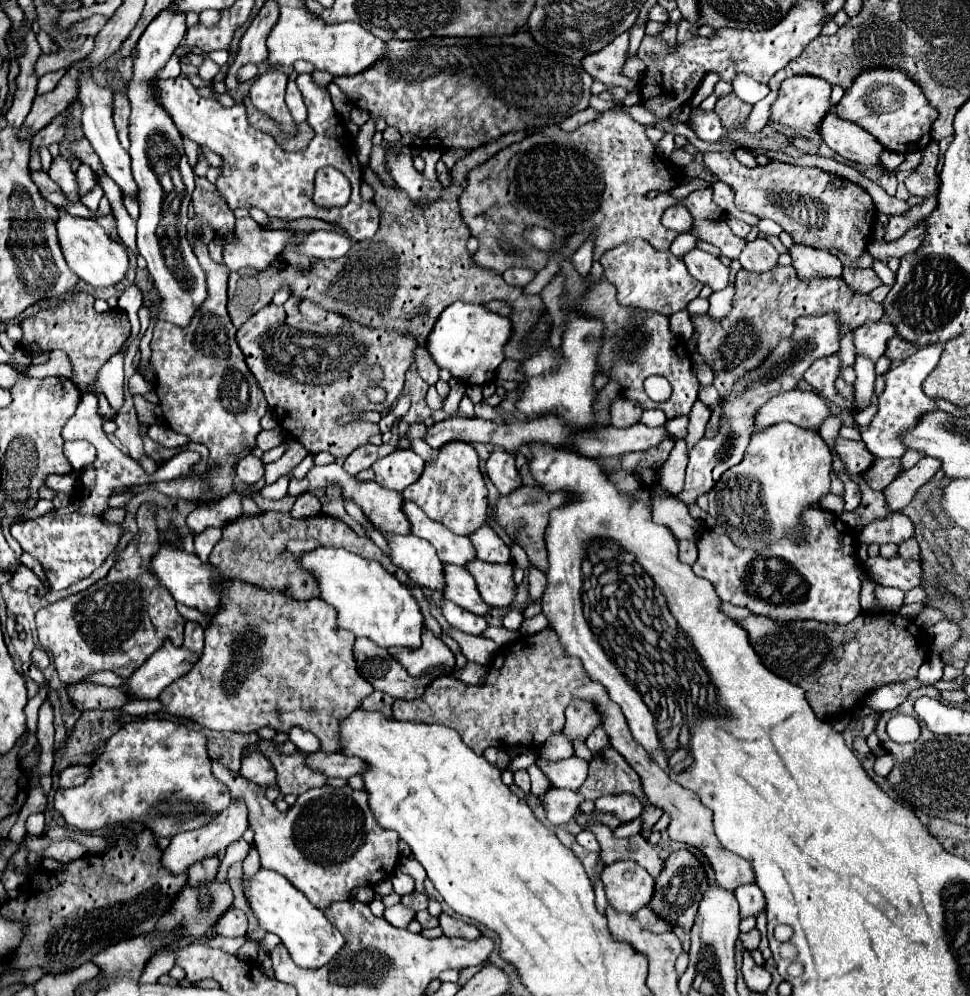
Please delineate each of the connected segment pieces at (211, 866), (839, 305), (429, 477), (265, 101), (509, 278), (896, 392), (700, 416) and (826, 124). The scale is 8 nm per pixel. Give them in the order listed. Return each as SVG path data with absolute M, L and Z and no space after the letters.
M208 857L208 859L204 859L204 863L202 863L202 861L196 863L196 865L188 871L188 885L194 887L194 889L198 889L200 885L210 883L210 881L216 877L218 865L220 865L218 857Z
M776 265L768 273L738 271L736 293L732 299L732 311L722 321L712 321L708 315L692 317L698 329L698 353L706 359L714 371L714 387L720 393L720 403L732 393L736 379L754 371L776 349L782 339L788 339L796 327L798 317L816 317L834 311L840 319L840 337L854 331L868 321L880 321L884 315L882 305L870 301L868 295L856 295L842 279L814 279L804 283L796 277L792 267Z
M452 441L440 447L436 451L436 459L426 461L420 479L402 491L404 499L414 501L430 519L446 525L456 535L470 535L474 529L484 525L488 509L486 493L476 449L472 443L464 441Z
M272 69L272 71L260 75L252 83L250 101L258 111L262 111L270 119L274 119L286 135L294 135L298 131L298 125L294 123L294 119L288 111L288 105L284 101L286 85L288 85L286 73Z
M510 267L506 269L506 283L526 287L534 279L534 271L528 267Z
M940 343L922 347L914 355L910 355L908 359L904 359L900 365L894 365L884 375L886 387L884 387L882 395L878 397L878 413L874 415L874 419L870 423L870 429L862 433L862 441L866 443L868 451L874 457L880 457L880 459L884 459L884 457L902 457L906 453L906 447L902 445L902 441L900 441L898 435L904 433L906 429L910 429L920 419L920 415L936 409L934 401L924 395L922 381L930 375L932 369L936 369L936 365L940 361L942 349L944 347Z
M700 399L696 401L696 405L692 407L690 411L690 423L688 423L688 435L686 435L686 443L688 443L688 451L692 451L692 445L704 437L704 429L706 429L706 423L710 419L710 407L704 405Z
M836 113L824 115L818 127L818 135L844 159L858 161L864 165L880 163L878 153L884 147L868 131L864 131L852 121L840 119Z

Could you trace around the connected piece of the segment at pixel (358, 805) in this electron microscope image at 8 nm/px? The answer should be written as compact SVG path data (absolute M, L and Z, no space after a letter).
M210 761L212 773L216 779L220 779L232 797L232 803L244 801L248 807L248 825L254 831L254 847L260 853L262 867L274 869L280 875L284 875L296 889L300 889L318 909L324 909L332 901L344 901L348 899L350 891L360 885L376 885L378 881L390 877L400 861L400 837L396 831L386 831L376 827L374 815L368 807L368 795L364 791L356 791L352 787L314 787L308 789L298 797L298 801L286 811L280 813L272 801L268 801L266 793L260 791L254 783L248 783L240 773L232 773L222 763Z

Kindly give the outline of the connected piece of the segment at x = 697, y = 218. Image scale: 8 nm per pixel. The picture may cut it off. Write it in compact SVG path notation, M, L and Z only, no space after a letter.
M698 189L692 191L690 197L686 197L686 201L682 201L692 217L694 217L694 227L692 233L698 239L704 239L712 245L716 245L718 249L722 249L722 255L736 259L742 251L742 247L746 245L744 239L736 237L730 227L726 225L726 213L722 209L716 207L716 203L712 201L710 189Z

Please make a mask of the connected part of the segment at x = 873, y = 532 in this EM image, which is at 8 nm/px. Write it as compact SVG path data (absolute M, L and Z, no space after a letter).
M896 511L888 519L874 521L868 527L864 527L862 533L860 533L860 541L866 543L866 545L882 545L886 543L898 545L908 541L912 535L914 535L912 521L906 515L902 515L900 511Z

